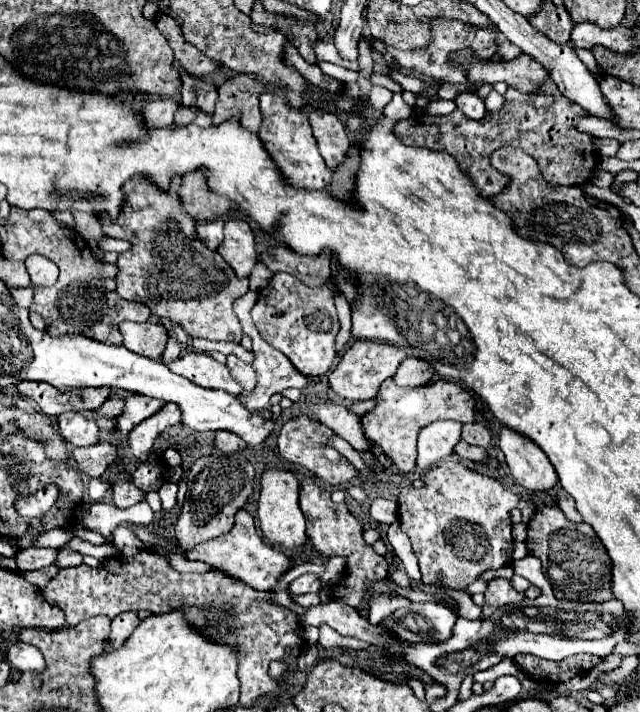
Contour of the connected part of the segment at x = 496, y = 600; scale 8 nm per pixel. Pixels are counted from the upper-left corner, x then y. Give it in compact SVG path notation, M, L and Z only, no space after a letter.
M496 577L496 579L488 581L488 587L484 591L484 607L482 607L484 617L492 615L502 605L510 605L510 603L516 603L516 601L522 601L522 599L526 599L524 593L514 591L508 579Z

